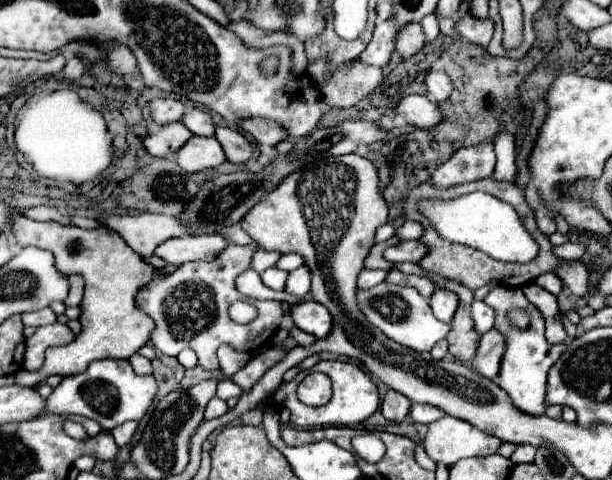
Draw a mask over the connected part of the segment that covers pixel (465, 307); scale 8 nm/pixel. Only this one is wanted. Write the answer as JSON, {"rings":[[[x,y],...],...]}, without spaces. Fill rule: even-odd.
{"rings":[[[427,273],[427,277],[435,283],[435,287],[441,287],[441,289],[449,289],[453,293],[457,293],[459,297],[459,307],[457,307],[457,313],[453,317],[453,321],[449,323],[451,329],[449,329],[449,353],[455,357],[455,359],[461,359],[461,361],[471,361],[473,355],[475,355],[475,349],[477,349],[477,343],[479,343],[479,335],[473,331],[473,319],[471,319],[471,303],[473,303],[473,293],[455,283],[455,281],[449,281],[441,275],[431,275]]]}

